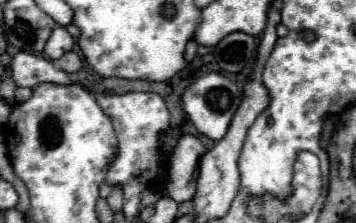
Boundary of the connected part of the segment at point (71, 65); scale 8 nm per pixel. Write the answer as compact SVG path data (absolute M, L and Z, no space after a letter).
M67 52L67 54L63 54L59 60L55 60L53 62L57 68L61 68L61 70L65 70L65 72L77 72L79 68L81 68L81 58L75 54L75 52Z

